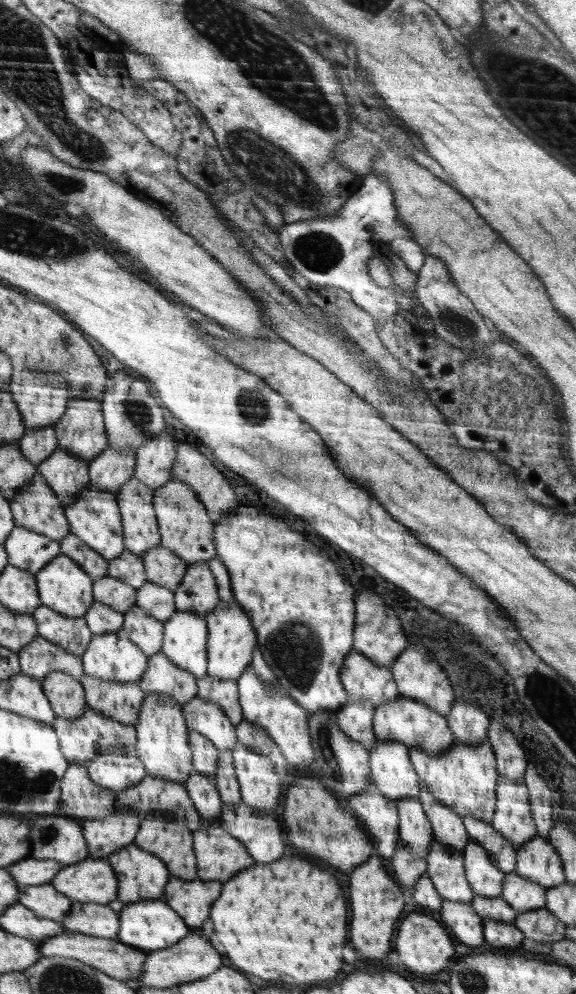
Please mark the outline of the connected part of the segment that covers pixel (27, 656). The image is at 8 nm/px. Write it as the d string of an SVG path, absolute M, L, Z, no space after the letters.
M40 636L22 652L18 652L18 657L22 672L40 682L52 671L68 673L80 681L85 674L80 657Z

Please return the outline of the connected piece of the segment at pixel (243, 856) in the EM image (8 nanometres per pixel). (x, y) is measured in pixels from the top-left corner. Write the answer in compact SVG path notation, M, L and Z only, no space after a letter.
M221 818L211 826L211 829L201 827L194 832L194 837L195 855L198 857L199 865L198 878L204 882L219 880L223 884L240 874L240 870L254 864L254 858L247 851L247 847L223 827Z

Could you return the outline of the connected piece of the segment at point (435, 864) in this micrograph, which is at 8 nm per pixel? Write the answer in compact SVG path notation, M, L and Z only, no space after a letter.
M434 840L430 843L427 857L427 872L438 894L446 901L472 903L475 894L465 875L463 855L447 850L445 845Z

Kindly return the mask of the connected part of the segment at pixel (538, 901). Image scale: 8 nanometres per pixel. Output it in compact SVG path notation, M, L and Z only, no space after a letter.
M518 871L505 875L501 897L517 914L536 911L546 906L546 892L540 884L520 876Z

